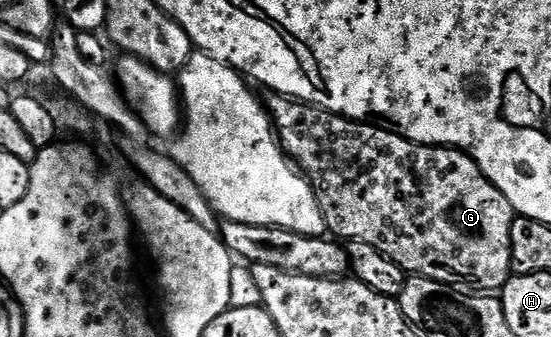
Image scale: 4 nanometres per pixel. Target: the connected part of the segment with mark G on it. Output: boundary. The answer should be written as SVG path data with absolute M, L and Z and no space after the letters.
M277 94L271 95L269 98L271 100L268 100L268 111L275 124L280 143L289 159L305 173L310 183L314 185L322 213L326 218L326 227L335 237L346 242L352 240L368 242L368 246L376 246L376 250L380 250L388 258L392 258L392 262L399 264L406 273L415 276L427 276L441 284L465 286L470 290L481 290L486 294L494 294L508 283L512 275L510 235L516 213L514 207L508 202L508 198L504 198L504 194L500 194L500 190L496 190L494 183L483 174L480 166L468 153L462 151L461 148L414 144L410 140L405 140L399 132L392 132L389 128L381 127L374 122L349 120L348 117L338 116L334 112L318 107L317 104L303 104L300 100Z

